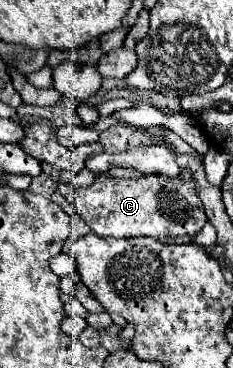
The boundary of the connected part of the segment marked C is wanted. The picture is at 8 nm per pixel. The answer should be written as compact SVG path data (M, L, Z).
M182 172L180 178L156 174L139 179L100 176L92 186L76 188L70 202L76 214L102 238L150 236L166 244L192 244L206 222L202 202L198 202L198 194L194 194L190 172Z

